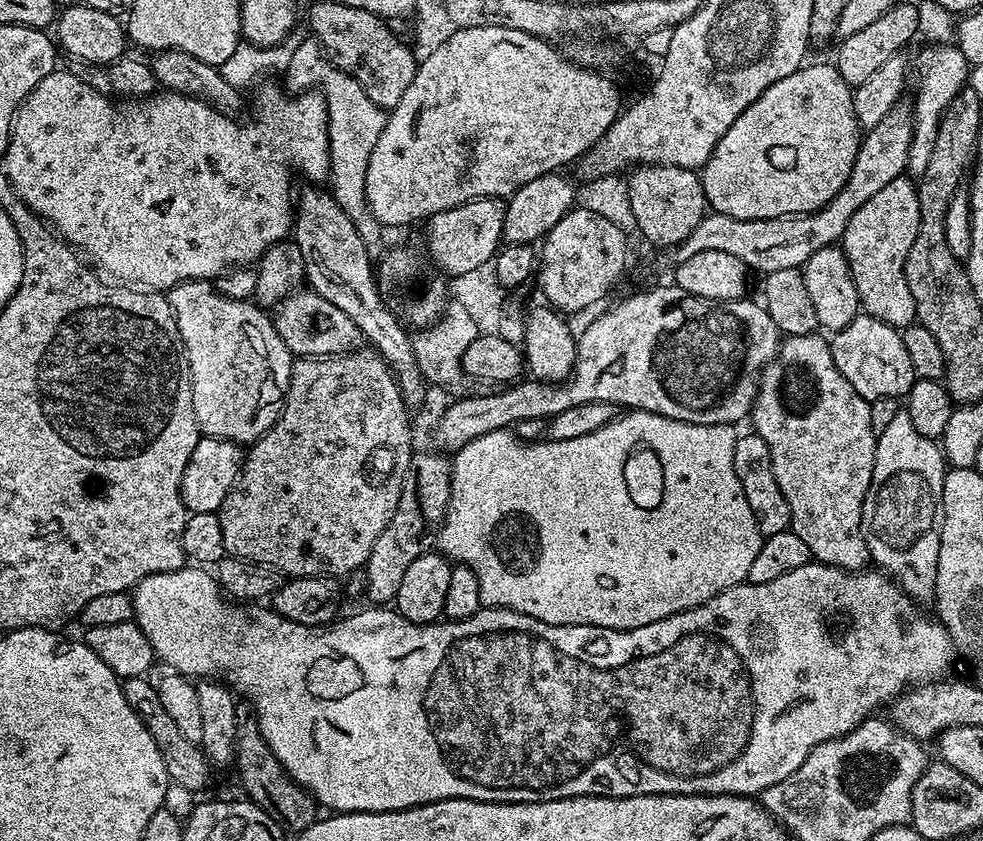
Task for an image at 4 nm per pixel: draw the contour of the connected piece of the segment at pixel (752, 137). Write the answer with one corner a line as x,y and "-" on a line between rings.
835,63
802,66
794,74
774,82
726,130
712,157
704,163
704,198
711,211
730,214
730,218
757,220
798,216
816,212
846,186
850,166
860,149
862,129
852,105
853,89
838,74

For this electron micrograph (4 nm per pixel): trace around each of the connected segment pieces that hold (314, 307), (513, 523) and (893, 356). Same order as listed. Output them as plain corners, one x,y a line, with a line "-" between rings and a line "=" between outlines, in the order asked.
311,290
293,291
274,308
274,323
282,342
296,358
339,356
351,352
361,343
358,326
331,302
=
639,410
625,411
619,418
602,426
602,430
585,434
582,438
570,438
570,442
549,439
525,442
518,439
515,431
506,428
482,434
482,438
474,438
451,457
450,502
438,533
439,551
449,561
474,570
478,578
481,605
509,608
547,624
585,624
621,630
650,626
650,622
696,608
718,593
743,584
748,579
750,565
758,554
762,537
754,510
750,510
750,502
746,502
742,482
738,482
738,474
734,474
737,435
737,429
730,424
691,424
=
867,314
856,315
850,326
842,326
842,330
831,333
830,343
834,366
842,370
842,378
854,386
863,400
871,402
878,398
907,397
912,384
917,380
900,332
878,318

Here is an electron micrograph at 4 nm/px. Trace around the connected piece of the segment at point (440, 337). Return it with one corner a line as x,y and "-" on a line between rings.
452,300
449,307
446,306
443,309
441,317
435,321
434,325
417,332
420,333
413,335
411,343
418,368
429,385
434,384
442,388
449,395
448,397
457,400
465,400
466,397
488,397
498,390
497,385
488,381
473,381
471,377
465,375
464,368
460,366
462,355
479,335
476,323
463,309
461,303

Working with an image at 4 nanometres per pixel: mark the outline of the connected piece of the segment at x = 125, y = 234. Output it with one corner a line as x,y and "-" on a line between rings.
53,70
49,76
42,78
42,82
38,82
38,86
34,86
30,95
20,103
20,109
17,110
12,120
12,133
8,139
8,148
2,153
2,160
4,160
2,171
6,174
6,178
12,184
20,201
35,216
39,216
45,224
55,229
65,244
83,253
101,273
109,272
113,276
111,277
113,281
161,294
167,293
169,288
173,288
181,280
212,282
230,268
255,265
267,248
280,243
293,231
292,172
305,176
308,182
322,182
318,180
327,181
332,171
328,149
329,101
324,101
327,99
316,90
289,94
283,87
280,88
262,89
252,104
252,120
239,124
239,119
224,115
199,96
184,95
181,92
169,90
162,94
165,96
153,94
147,98
137,99
135,102
111,104
105,93
94,90
86,82
74,78
66,70

